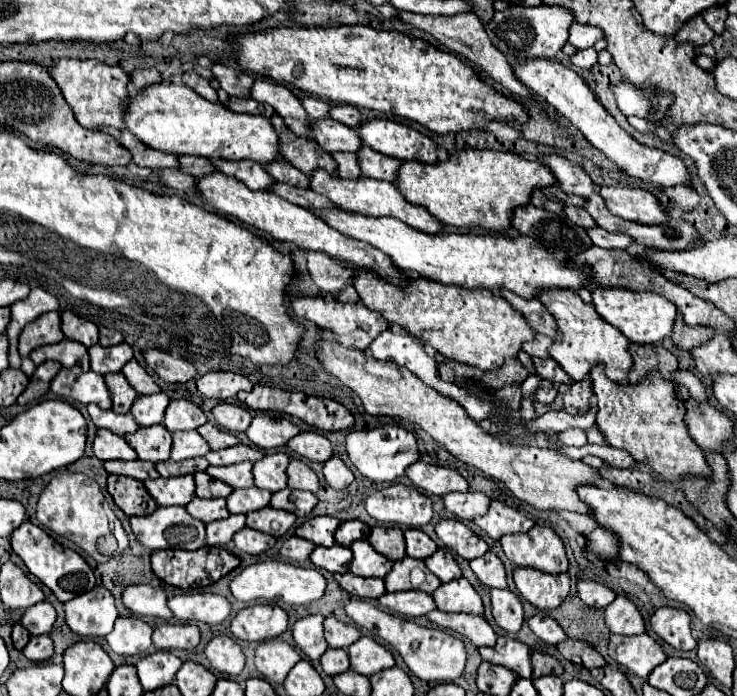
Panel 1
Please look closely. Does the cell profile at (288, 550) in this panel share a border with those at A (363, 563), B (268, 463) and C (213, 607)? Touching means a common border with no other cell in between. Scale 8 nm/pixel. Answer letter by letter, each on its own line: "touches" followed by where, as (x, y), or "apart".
A: apart
B: apart
C: apart

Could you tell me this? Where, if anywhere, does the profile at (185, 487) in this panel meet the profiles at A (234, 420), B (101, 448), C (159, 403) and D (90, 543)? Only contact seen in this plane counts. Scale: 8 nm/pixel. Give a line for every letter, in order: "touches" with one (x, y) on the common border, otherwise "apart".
A: apart
B: apart
C: apart
D: apart

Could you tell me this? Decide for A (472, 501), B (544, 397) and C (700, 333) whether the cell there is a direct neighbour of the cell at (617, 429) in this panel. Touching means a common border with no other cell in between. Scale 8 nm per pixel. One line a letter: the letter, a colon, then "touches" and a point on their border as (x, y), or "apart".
A: apart
B: apart
C: apart

